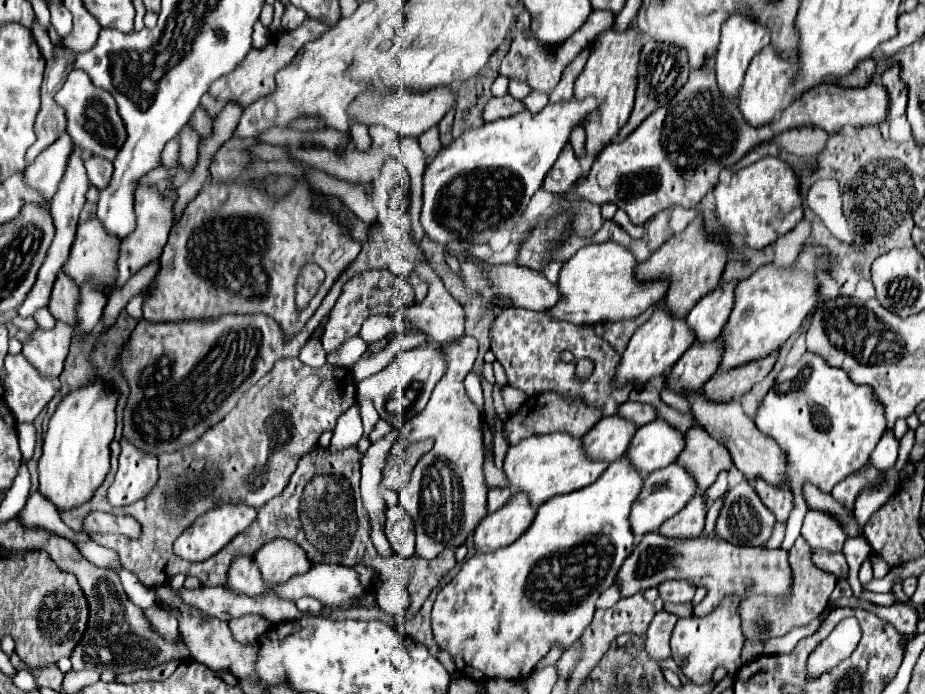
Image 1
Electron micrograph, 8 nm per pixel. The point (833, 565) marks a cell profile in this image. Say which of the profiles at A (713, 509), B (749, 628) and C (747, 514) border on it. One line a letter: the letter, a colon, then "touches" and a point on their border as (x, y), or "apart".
A: apart
B: touches (821, 567)
C: apart

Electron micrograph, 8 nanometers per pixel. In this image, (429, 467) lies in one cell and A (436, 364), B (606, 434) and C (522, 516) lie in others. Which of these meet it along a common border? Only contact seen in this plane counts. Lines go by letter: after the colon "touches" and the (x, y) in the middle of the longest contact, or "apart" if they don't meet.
A: touches (431, 391)
B: apart
C: touches (477, 525)

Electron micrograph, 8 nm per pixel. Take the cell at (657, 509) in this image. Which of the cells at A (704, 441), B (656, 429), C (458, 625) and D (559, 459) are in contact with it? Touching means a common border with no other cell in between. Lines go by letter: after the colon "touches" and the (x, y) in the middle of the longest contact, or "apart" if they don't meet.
A: touches (689, 474)
B: touches (660, 468)
C: touches (631, 505)
D: apart

